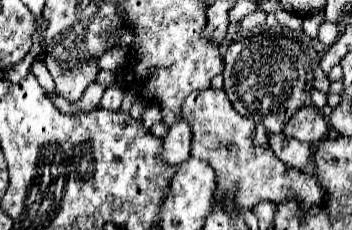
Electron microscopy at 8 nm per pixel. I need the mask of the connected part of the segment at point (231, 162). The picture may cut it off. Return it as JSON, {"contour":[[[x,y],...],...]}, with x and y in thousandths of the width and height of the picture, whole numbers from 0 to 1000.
{"contour":[[[594,383],[582,400],[543,400],[520,461],[514,461],[514,496],[509,513],[531,522],[537,548],[543,548],[543,678],[548,687],[565,687],[565,696],[582,696],[605,739],[611,739],[611,878],[616,896],[634,896],[639,887],[639,861],[645,861],[645,835],[662,826],[662,878],[668,878],[668,904],[719,904],[730,896],[736,878],[776,878],[776,887],[793,887],[798,870],[844,870],[861,904],[889,904],[901,887],[912,887],[912,809],[901,800],[895,765],[884,757],[866,757],[844,730],[827,730],[815,713],[798,713],[798,696],[787,696],[770,661],[770,643],[747,643],[736,626],[719,617],[719,591],[724,591],[724,530],[685,504],[645,435],[639,400],[634,391],[611,391],[611,383]]]}

